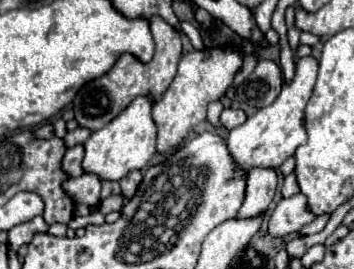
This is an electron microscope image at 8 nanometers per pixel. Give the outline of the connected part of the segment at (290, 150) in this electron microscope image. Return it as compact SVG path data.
M302 57L298 61L298 71L294 81L282 87L278 99L272 105L258 109L256 115L248 117L242 125L230 129L226 145L240 169L244 171L250 171L254 167L278 169L290 155L294 155L296 147L306 143L306 129L302 127L302 115L312 95L316 75L318 75L318 61L314 57Z

